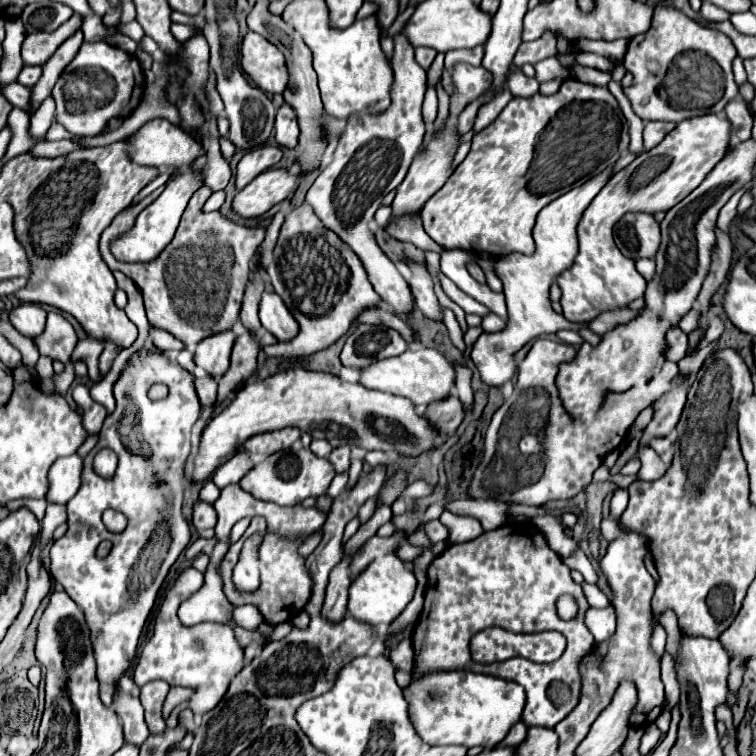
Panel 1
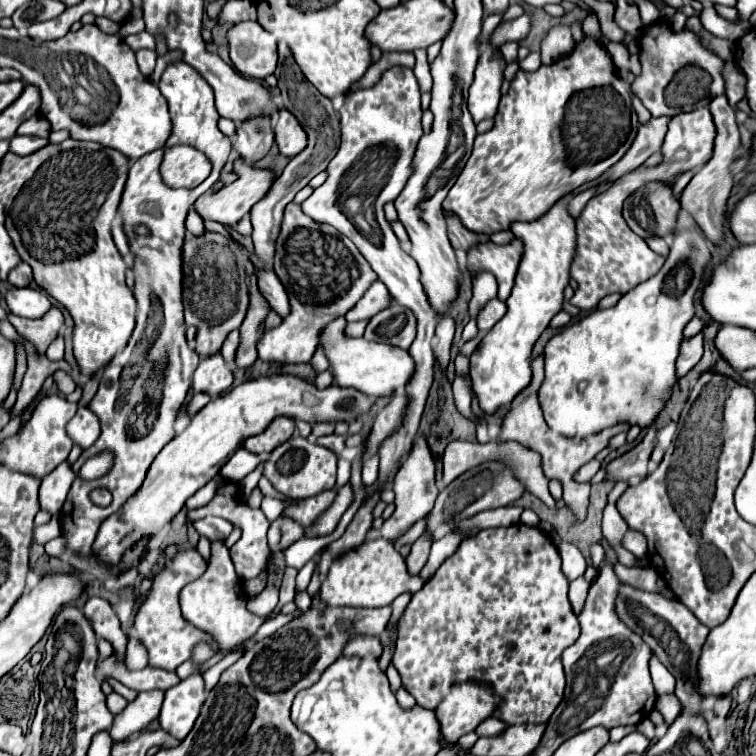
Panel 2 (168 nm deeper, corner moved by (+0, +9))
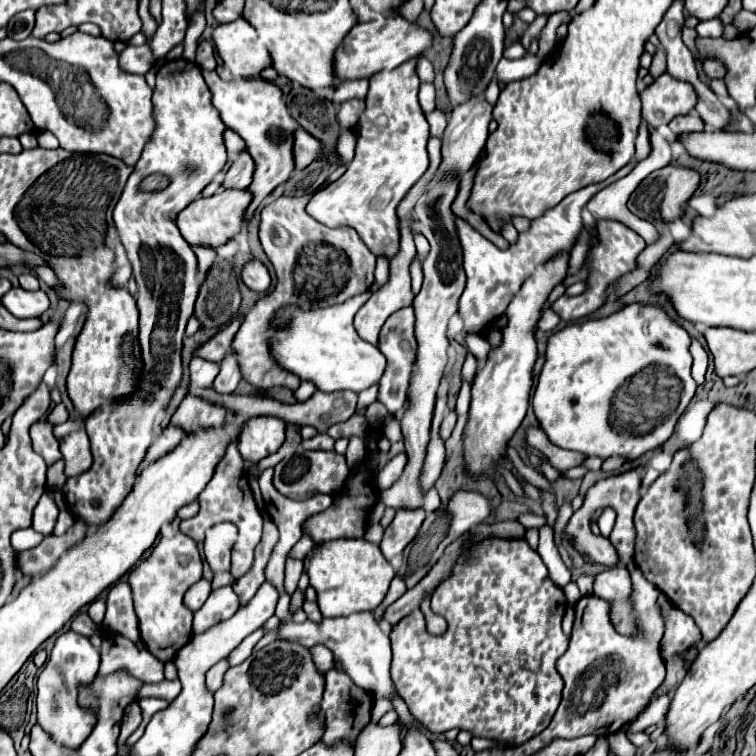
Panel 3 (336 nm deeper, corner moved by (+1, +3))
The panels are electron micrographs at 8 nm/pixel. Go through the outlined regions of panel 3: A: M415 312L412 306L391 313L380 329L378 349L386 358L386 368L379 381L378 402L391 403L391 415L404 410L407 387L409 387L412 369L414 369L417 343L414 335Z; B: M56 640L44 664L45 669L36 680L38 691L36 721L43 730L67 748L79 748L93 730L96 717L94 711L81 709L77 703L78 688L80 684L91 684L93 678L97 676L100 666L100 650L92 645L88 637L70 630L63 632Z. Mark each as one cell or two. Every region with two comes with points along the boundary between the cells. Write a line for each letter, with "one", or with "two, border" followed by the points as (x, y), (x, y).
A: one
B: one

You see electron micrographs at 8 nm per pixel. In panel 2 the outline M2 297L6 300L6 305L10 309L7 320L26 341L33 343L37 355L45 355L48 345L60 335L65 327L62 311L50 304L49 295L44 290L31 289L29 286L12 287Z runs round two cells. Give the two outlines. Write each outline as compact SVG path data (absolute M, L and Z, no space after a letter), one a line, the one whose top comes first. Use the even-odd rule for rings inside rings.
M29 286L12 287L2 297L6 300L10 314L27 319L40 319L53 307L44 290L31 289Z
M53 306L40 319L27 319L8 314L7 320L26 341L33 343L35 352L41 356L46 354L48 345L63 331L65 320L62 314L58 307Z

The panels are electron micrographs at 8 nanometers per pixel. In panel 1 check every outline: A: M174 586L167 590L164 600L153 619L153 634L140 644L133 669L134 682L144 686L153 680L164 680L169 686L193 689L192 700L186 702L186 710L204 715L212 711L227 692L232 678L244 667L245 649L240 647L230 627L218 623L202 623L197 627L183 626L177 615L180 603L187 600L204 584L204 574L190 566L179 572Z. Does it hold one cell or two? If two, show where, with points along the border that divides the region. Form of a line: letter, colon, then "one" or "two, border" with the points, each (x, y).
A: one

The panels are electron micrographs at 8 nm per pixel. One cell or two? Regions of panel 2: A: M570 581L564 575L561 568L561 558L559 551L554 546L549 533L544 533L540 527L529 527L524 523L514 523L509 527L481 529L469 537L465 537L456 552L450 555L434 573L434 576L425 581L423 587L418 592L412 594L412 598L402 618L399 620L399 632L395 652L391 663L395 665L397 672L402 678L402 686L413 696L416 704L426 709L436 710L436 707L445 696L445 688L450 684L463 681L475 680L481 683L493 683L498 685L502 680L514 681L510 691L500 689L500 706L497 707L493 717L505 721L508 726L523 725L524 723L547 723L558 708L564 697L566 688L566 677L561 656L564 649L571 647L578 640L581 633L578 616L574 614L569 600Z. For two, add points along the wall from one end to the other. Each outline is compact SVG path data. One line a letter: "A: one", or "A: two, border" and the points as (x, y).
A: one

